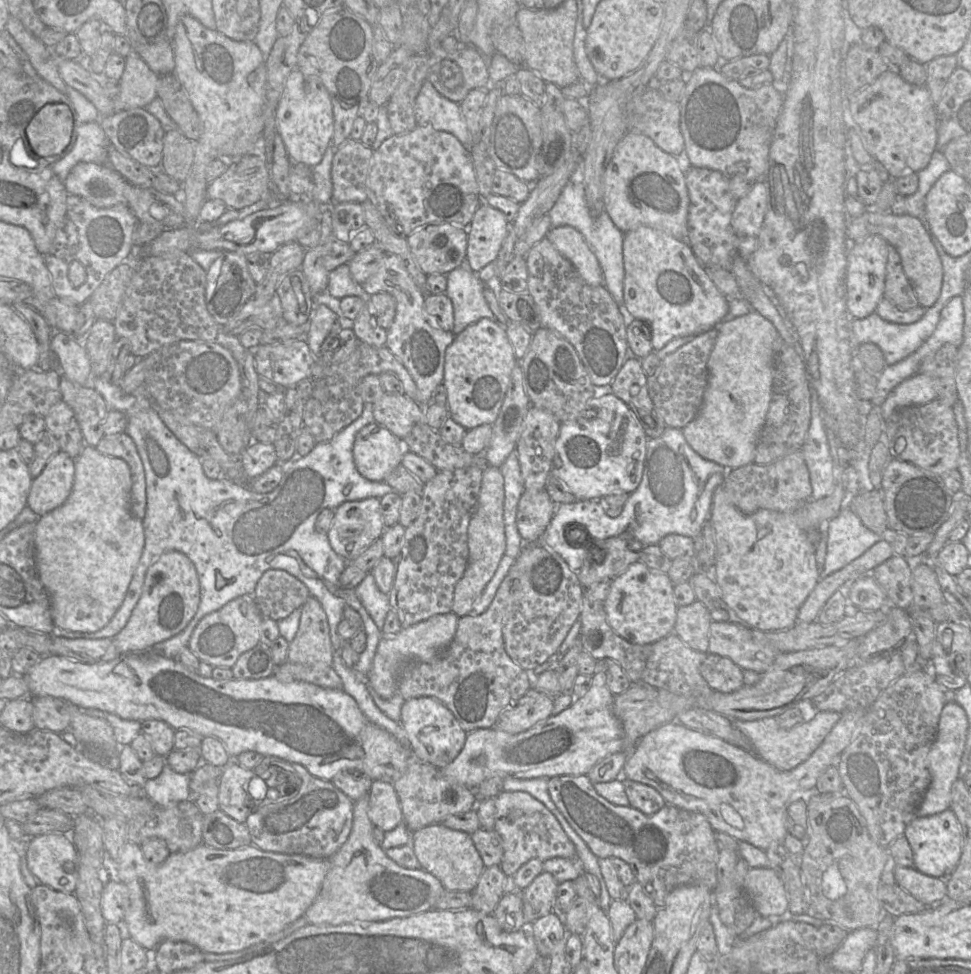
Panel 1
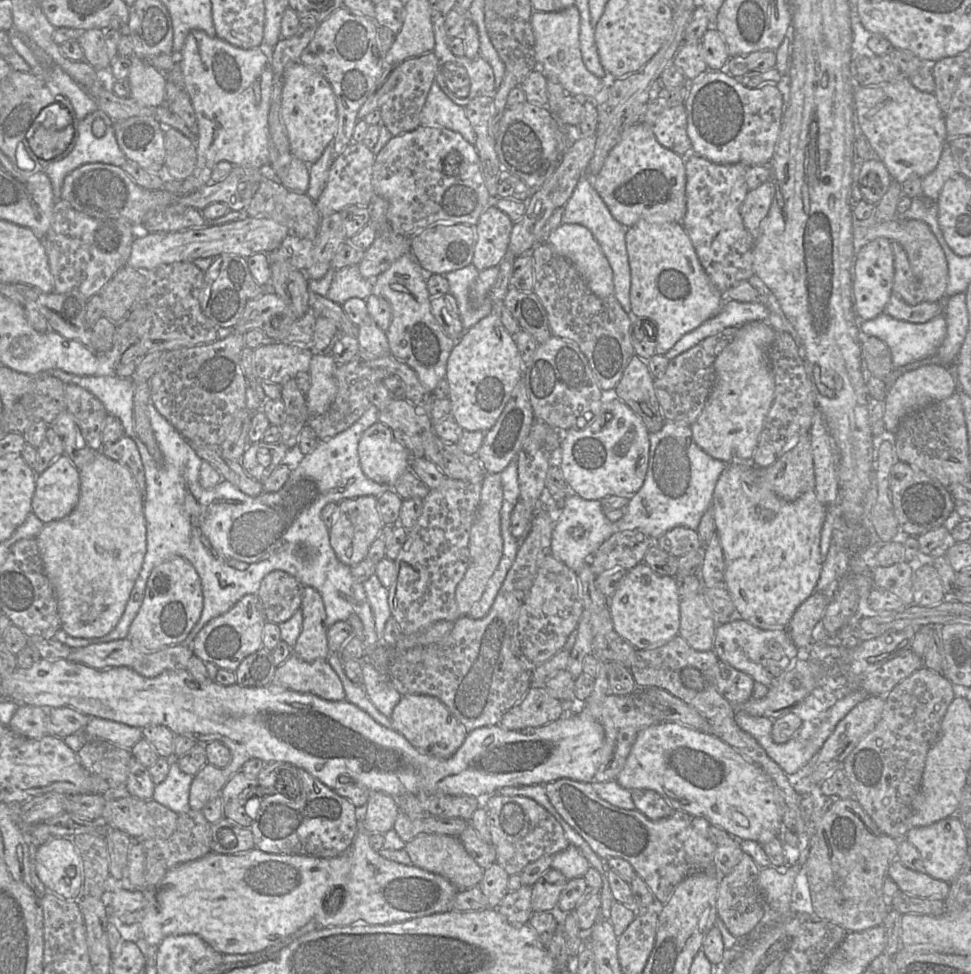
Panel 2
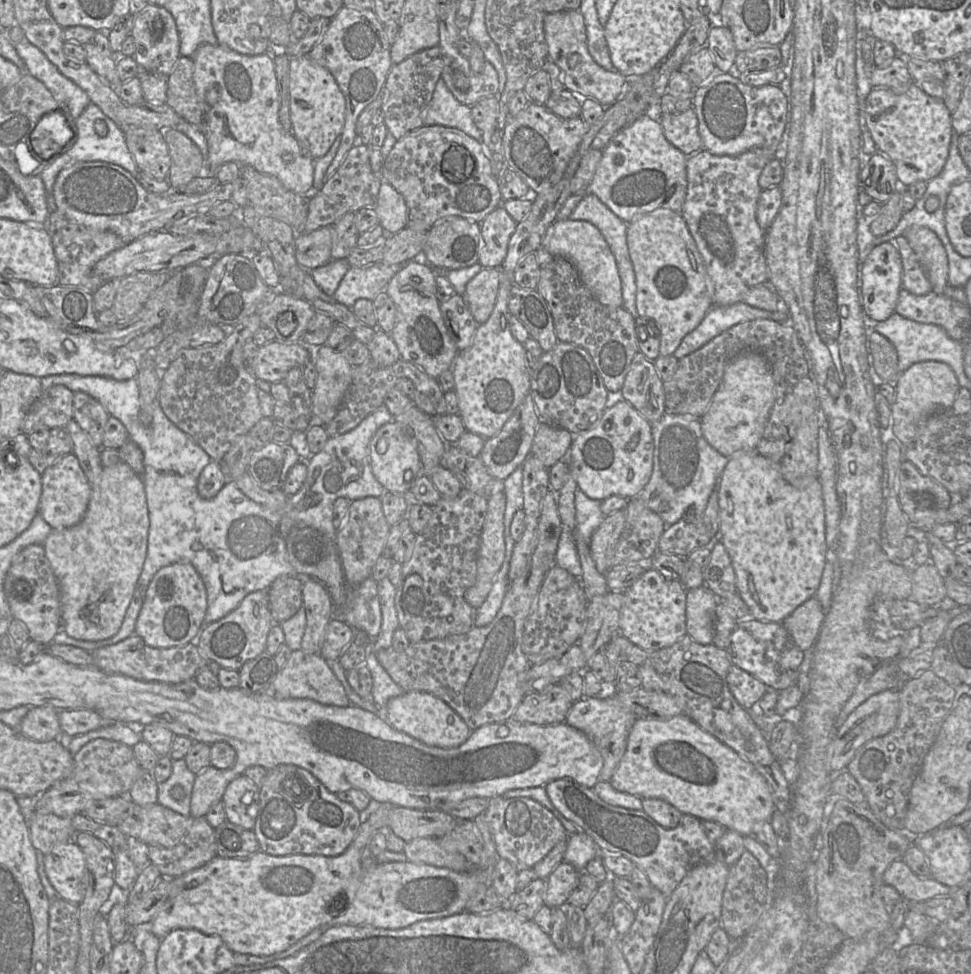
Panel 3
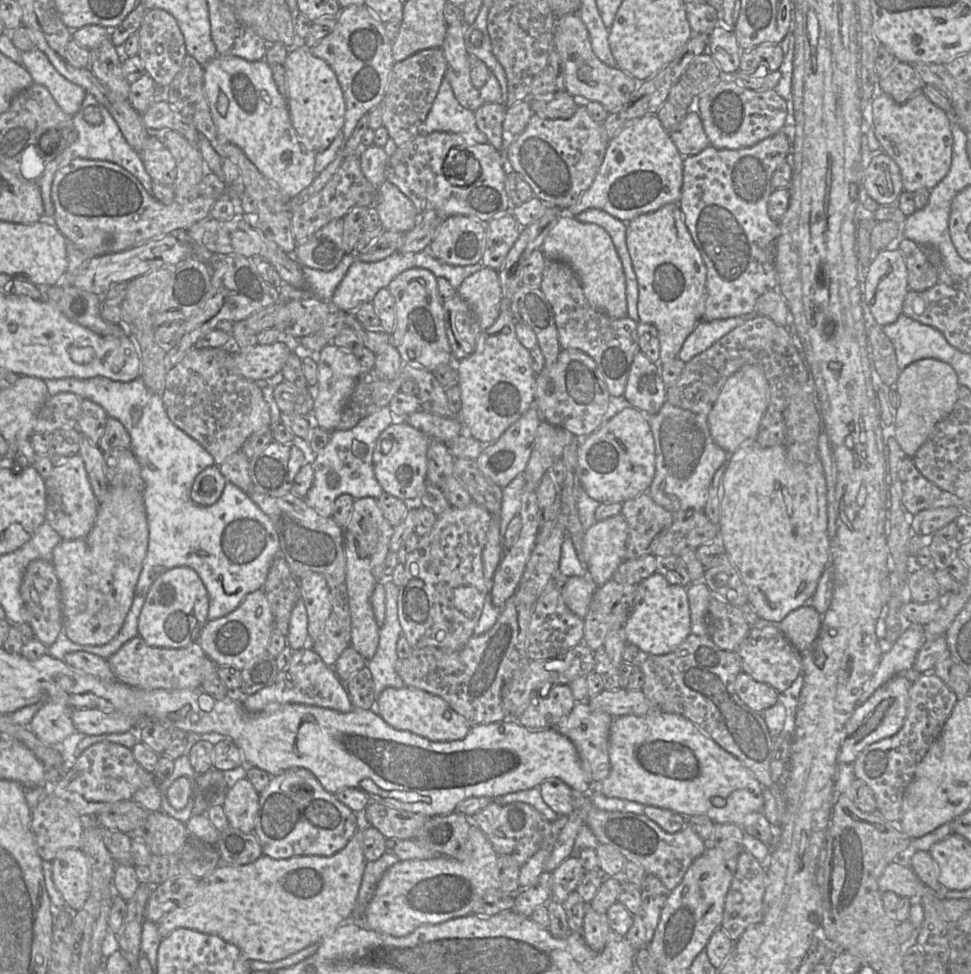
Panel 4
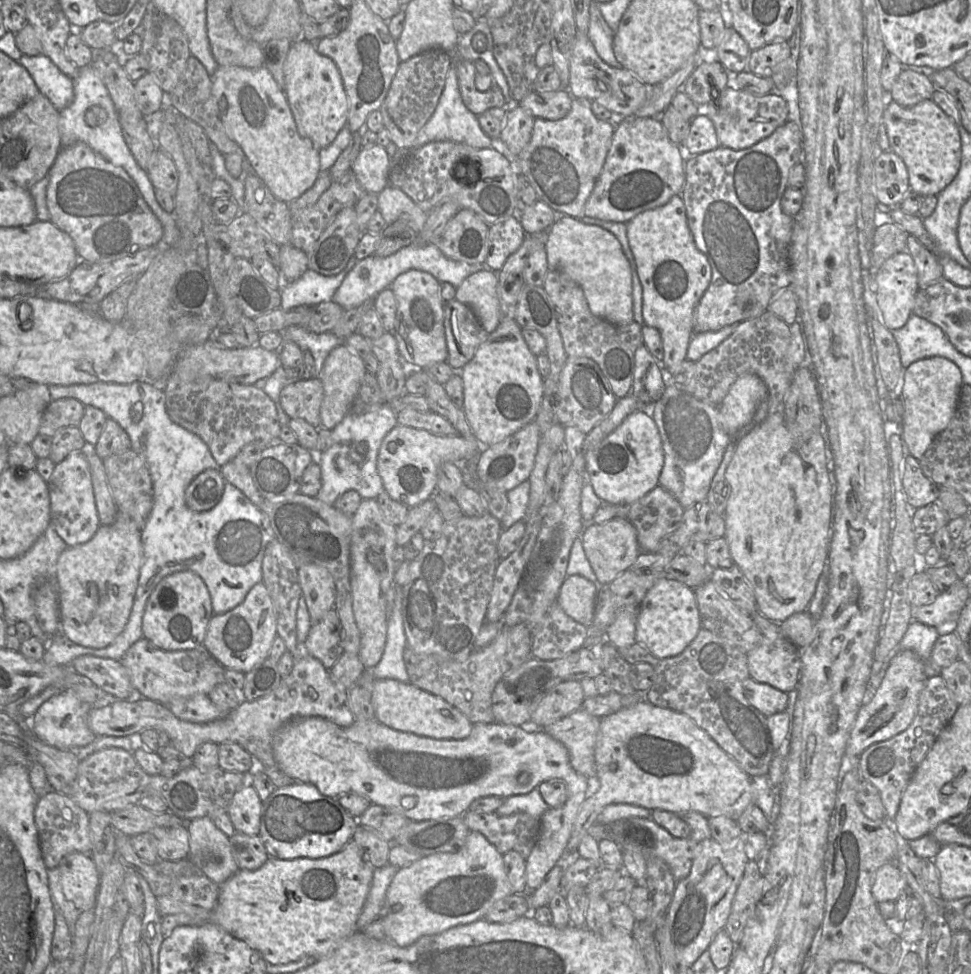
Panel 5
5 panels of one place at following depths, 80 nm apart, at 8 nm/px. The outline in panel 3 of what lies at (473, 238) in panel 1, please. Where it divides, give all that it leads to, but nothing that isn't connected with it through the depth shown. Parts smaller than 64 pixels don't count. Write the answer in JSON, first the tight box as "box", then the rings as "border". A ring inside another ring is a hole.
{"box":[478,206,517,268],"border":[[[498,206],[480,223],[481,248],[478,263],[483,268],[500,268],[508,251],[508,244],[517,222]]]}

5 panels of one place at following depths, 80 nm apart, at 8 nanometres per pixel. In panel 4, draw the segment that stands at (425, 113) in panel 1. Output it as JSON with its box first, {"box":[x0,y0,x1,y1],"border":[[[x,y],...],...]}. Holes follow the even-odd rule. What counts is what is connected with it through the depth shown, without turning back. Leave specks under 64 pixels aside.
{"box":[419,78,487,145],"border":[[[443,78],[437,96],[419,134],[448,132],[459,134],[469,145],[487,144],[487,136],[476,124],[473,111],[464,108],[456,99],[448,79]]]}

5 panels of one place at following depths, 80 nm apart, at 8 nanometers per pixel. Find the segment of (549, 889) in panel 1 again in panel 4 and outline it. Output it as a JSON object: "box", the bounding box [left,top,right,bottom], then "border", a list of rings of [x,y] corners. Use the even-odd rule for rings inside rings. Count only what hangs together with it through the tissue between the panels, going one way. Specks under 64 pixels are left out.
{"box":[552,856,587,903],"border":[[[571,856],[553,872],[552,899],[563,903],[582,882],[587,873],[579,856]]]}

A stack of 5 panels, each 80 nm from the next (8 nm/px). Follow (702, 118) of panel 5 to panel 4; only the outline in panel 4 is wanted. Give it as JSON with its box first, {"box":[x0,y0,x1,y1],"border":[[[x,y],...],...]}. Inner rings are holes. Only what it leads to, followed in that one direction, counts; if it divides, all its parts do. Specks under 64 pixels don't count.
{"box":[669,107,710,157],"border":[[[695,107],[687,112],[677,128],[669,134],[683,157],[696,155],[710,145]]]}

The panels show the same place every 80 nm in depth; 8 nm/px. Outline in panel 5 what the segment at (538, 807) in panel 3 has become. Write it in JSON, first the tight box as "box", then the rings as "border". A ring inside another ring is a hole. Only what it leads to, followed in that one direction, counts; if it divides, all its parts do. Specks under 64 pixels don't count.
{"box":[462,810,540,859],"border":[[[467,810],[462,817],[470,830],[482,833],[502,854],[514,850],[527,859],[540,834],[540,818],[528,813],[498,816]]]}

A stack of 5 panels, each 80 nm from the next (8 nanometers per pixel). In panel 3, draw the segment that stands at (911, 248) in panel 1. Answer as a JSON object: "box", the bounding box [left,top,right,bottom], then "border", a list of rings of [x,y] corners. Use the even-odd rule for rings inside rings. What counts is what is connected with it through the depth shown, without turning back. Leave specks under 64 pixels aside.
{"box":[902,225,948,294],"border":[[[911,225],[902,236],[916,253],[932,291],[943,294],[948,284],[948,258],[941,240],[932,230],[921,225]]]}

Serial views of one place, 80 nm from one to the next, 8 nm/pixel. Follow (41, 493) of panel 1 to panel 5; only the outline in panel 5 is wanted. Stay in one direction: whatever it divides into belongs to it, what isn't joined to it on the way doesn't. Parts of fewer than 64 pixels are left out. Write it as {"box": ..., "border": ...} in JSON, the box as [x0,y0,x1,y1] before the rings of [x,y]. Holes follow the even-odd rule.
{"box":[48,452,101,546],"border":[[[72,452],[56,464],[48,483],[50,497],[50,525],[67,546],[89,541],[101,523],[96,508],[88,460],[83,452]]]}

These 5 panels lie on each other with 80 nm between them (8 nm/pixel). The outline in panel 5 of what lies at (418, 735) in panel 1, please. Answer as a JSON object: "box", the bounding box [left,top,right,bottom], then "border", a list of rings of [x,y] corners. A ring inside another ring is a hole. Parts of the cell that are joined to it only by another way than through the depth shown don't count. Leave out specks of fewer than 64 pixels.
{"box":[372,679,473,739],"border":[[[375,679],[372,691],[375,718],[382,724],[403,732],[434,739],[465,739],[473,723],[457,708],[440,696],[422,690],[410,682],[395,679]]]}

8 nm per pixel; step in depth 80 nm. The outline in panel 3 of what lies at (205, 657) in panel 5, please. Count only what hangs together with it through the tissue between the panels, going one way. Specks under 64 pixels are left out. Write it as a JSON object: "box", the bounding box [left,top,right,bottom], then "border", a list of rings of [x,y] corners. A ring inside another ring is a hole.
{"box":[91,634,209,684],"border":[[[132,634],[116,644],[95,649],[91,651],[91,654],[93,665],[106,673],[121,674],[140,681],[169,684],[195,679],[199,669],[207,666],[209,662],[194,643],[167,648],[151,647],[136,634]]]}

